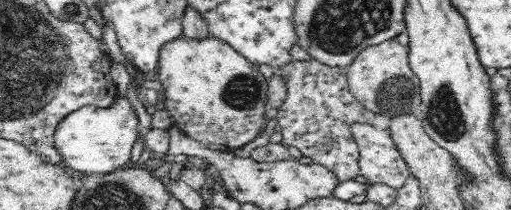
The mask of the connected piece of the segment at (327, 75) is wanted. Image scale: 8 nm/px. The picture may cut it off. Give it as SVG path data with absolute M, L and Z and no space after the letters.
M292 60L275 69L285 82L285 101L277 108L276 121L283 136L281 145L296 147L311 163L333 172L343 183L360 175L360 149L351 132L354 123L373 125L376 113L369 111L350 92L347 67L329 67L317 60Z

